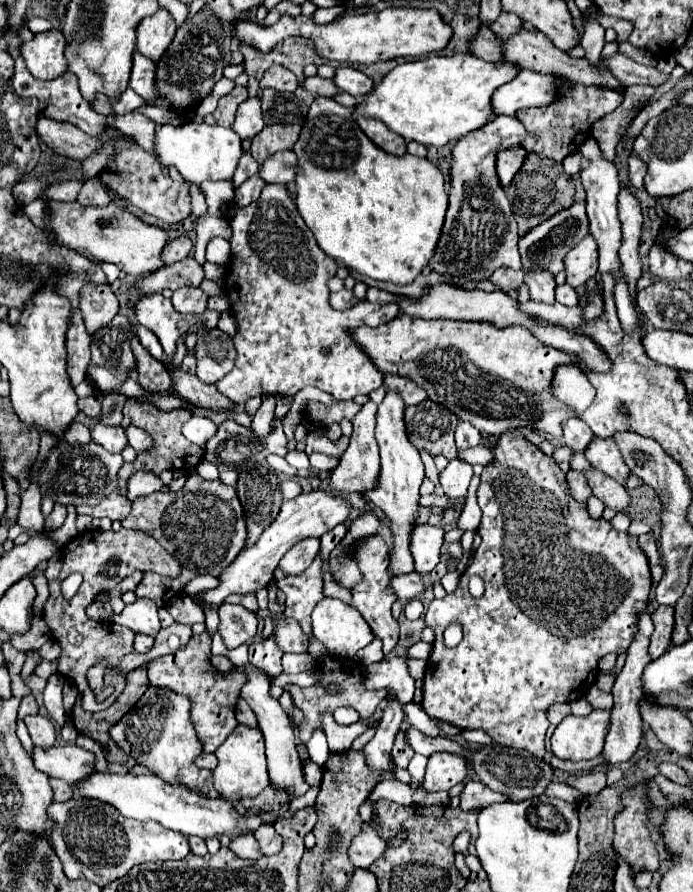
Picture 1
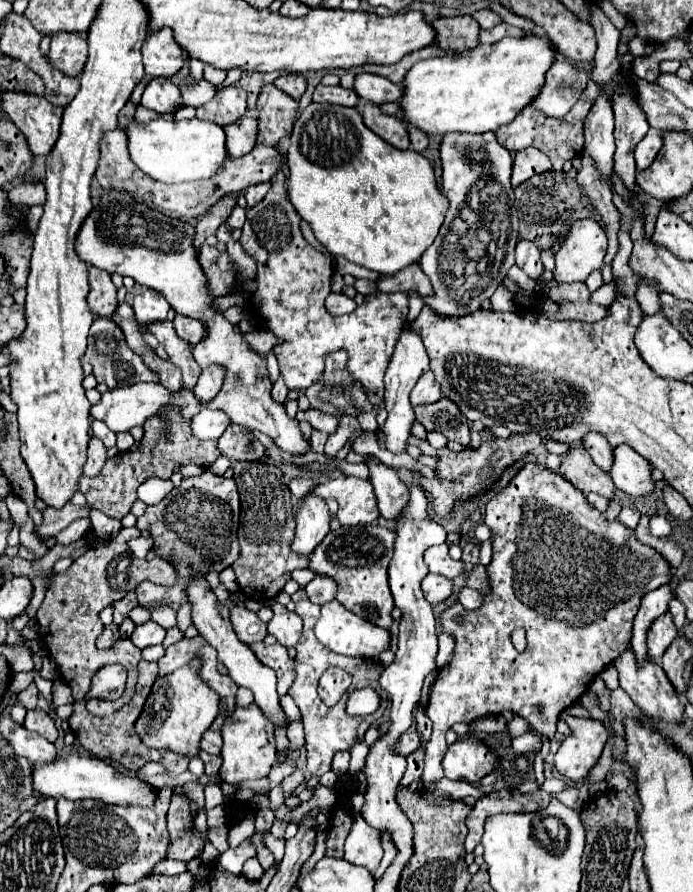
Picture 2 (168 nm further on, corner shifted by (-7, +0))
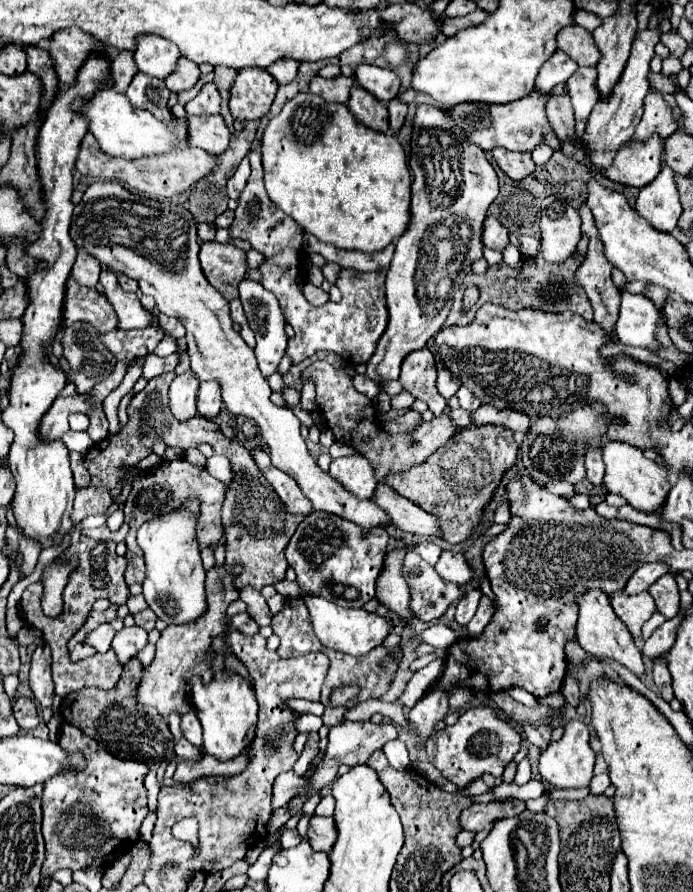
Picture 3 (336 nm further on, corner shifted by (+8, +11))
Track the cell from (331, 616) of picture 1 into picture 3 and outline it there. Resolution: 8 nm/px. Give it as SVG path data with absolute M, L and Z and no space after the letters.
M304 596L304 602L310 612L310 622L314 628L316 638L332 650L352 654L352 656L364 656L372 648L380 646L382 640L388 636L388 622L386 618L378 614L370 614L366 610L352 610L352 608L340 608L324 598L318 596Z

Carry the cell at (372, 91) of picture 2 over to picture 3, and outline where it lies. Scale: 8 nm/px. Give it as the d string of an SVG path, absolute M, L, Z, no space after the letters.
M358 64L354 78L356 78L356 84L360 84L366 92L370 92L382 102L390 102L392 98L396 98L400 88L400 80L392 70L378 68L372 64Z

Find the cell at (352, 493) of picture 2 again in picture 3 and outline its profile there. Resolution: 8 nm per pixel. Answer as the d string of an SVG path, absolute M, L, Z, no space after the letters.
M348 456L332 460L330 476L360 500L370 498L376 488L374 470L364 456Z

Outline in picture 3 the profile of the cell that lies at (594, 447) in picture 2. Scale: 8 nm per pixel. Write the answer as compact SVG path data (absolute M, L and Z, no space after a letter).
M588 448L586 452L586 478L592 484L602 484L604 478L604 460L600 448Z

